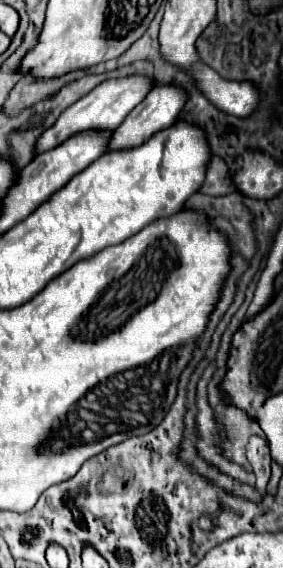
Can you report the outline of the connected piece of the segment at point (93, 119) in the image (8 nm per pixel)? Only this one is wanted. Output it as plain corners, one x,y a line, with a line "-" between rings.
124,77
124,79
108,79
104,83
100,83
96,89
92,89
84,99
80,99
78,103
74,103
72,107
68,107
60,119
48,129
44,131
44,135
40,135
40,141
36,141
36,153
44,153
50,151
52,147
58,147
60,143
64,143
64,139
70,139
76,133
82,131
114,131
124,117
140,103
144,101
144,97
148,95
148,91
152,89
152,81
146,77

